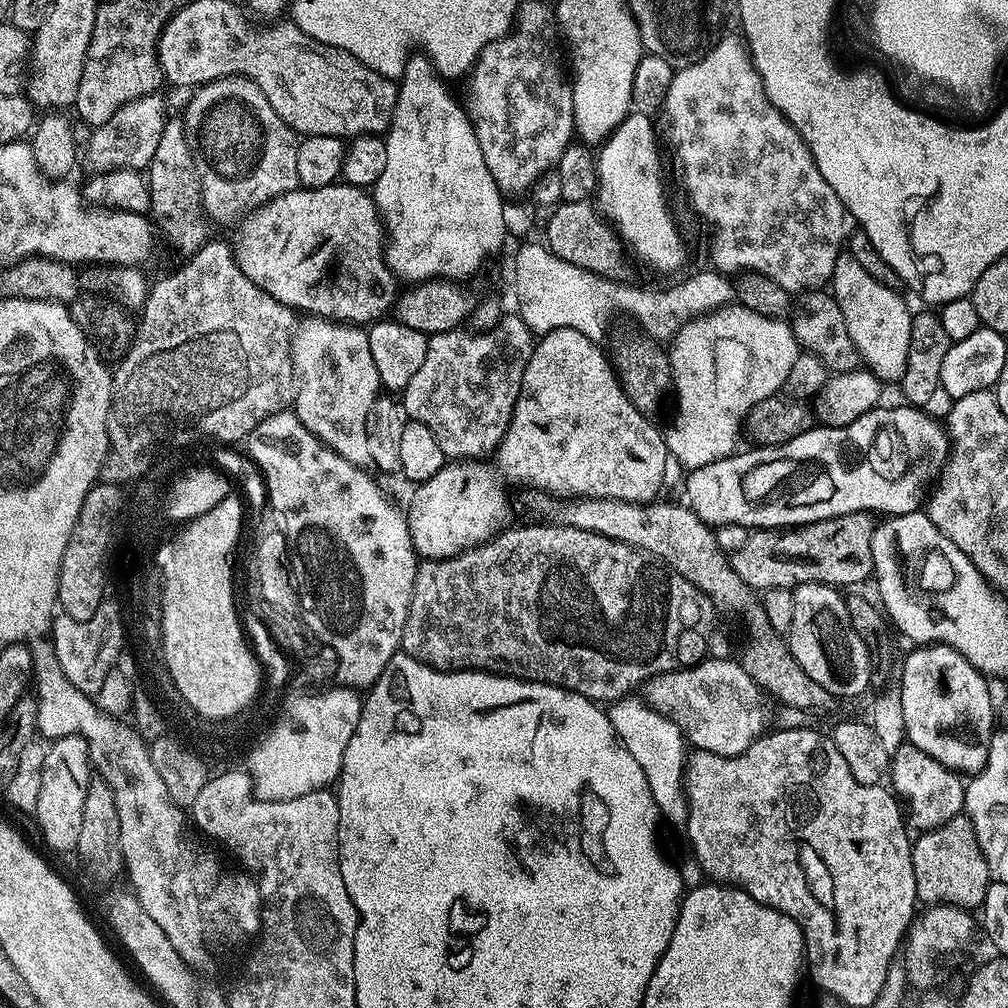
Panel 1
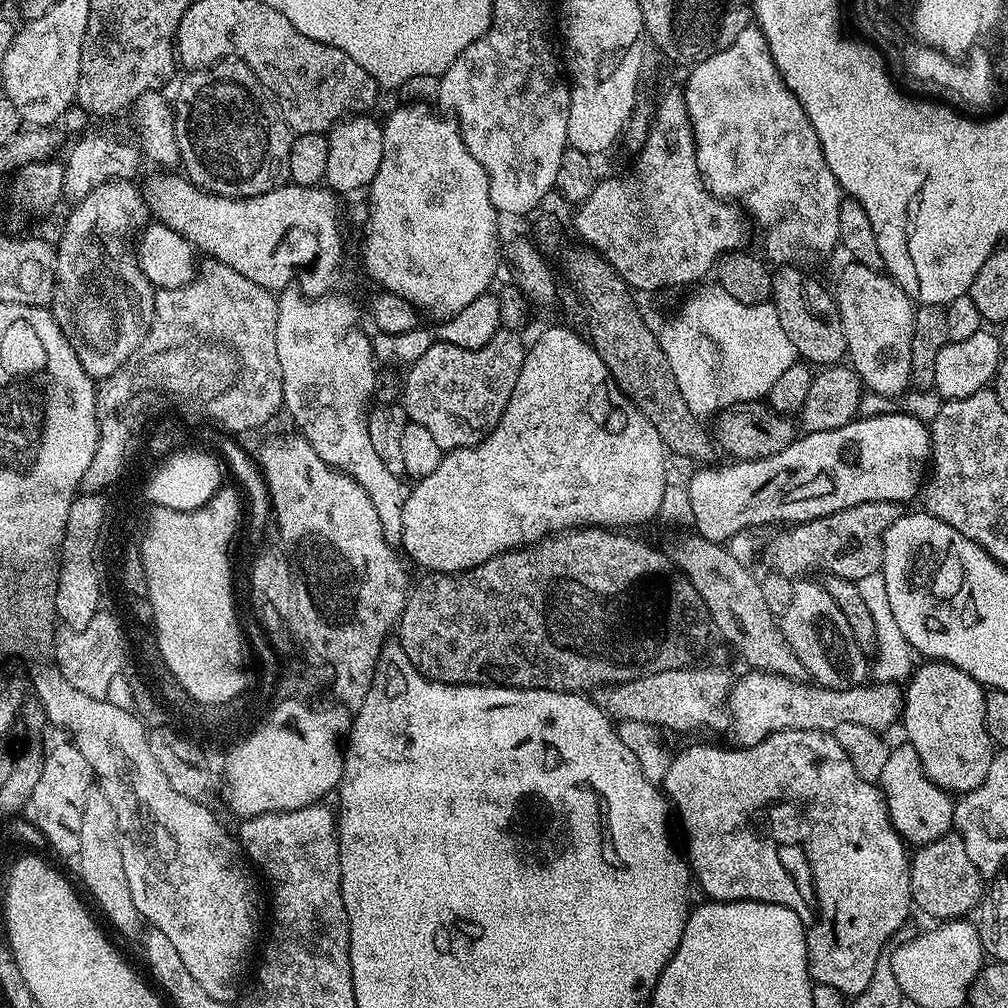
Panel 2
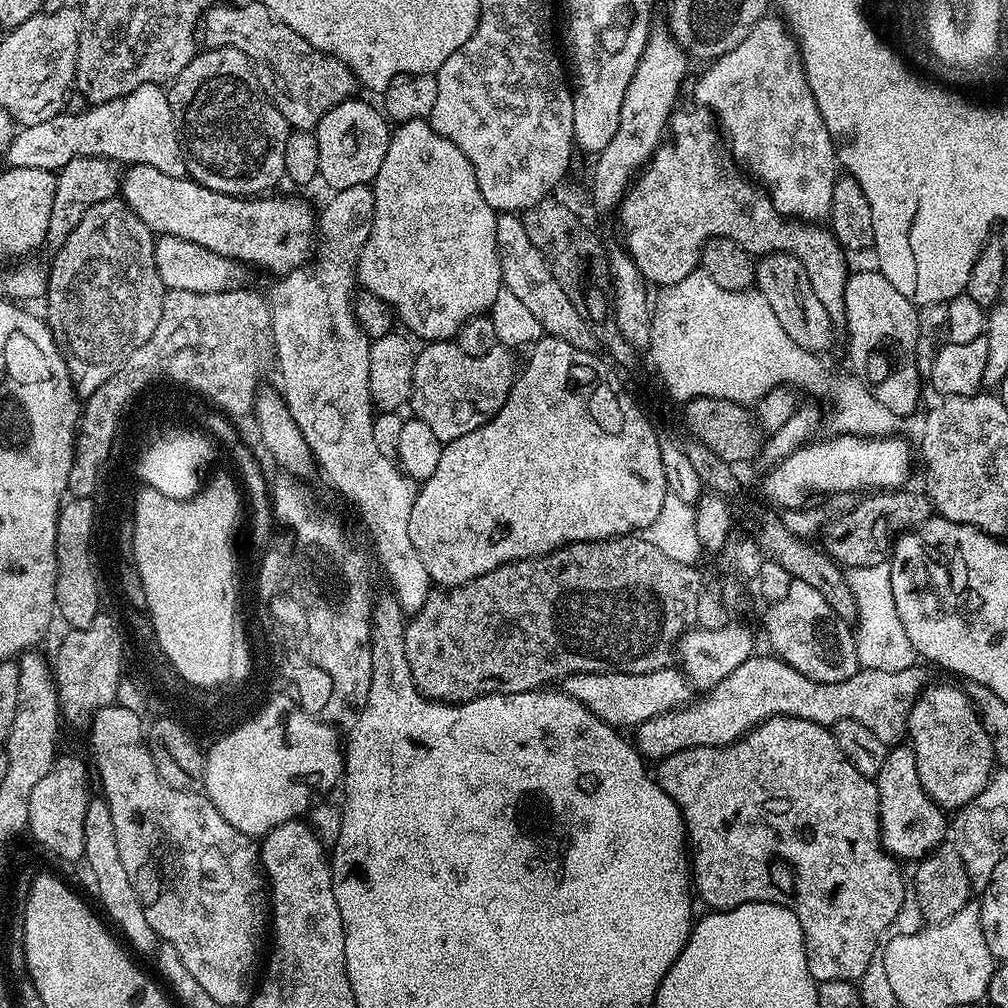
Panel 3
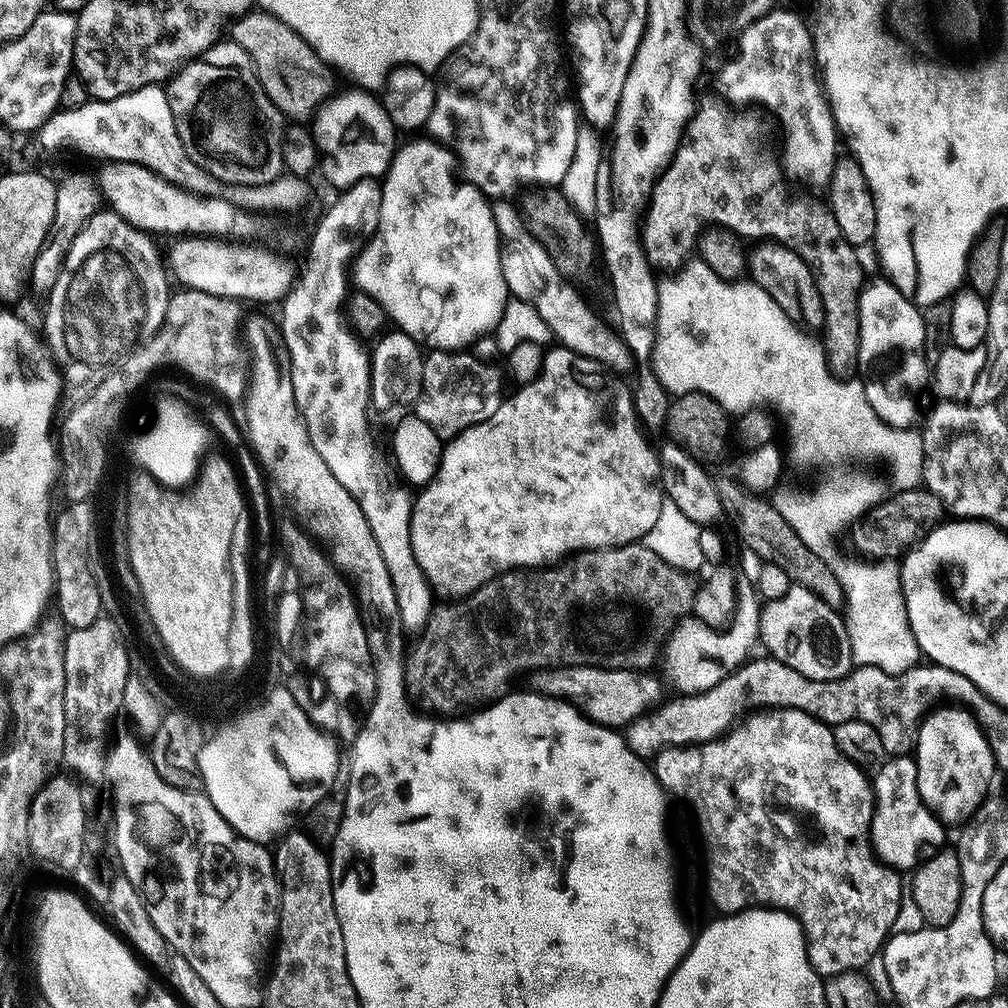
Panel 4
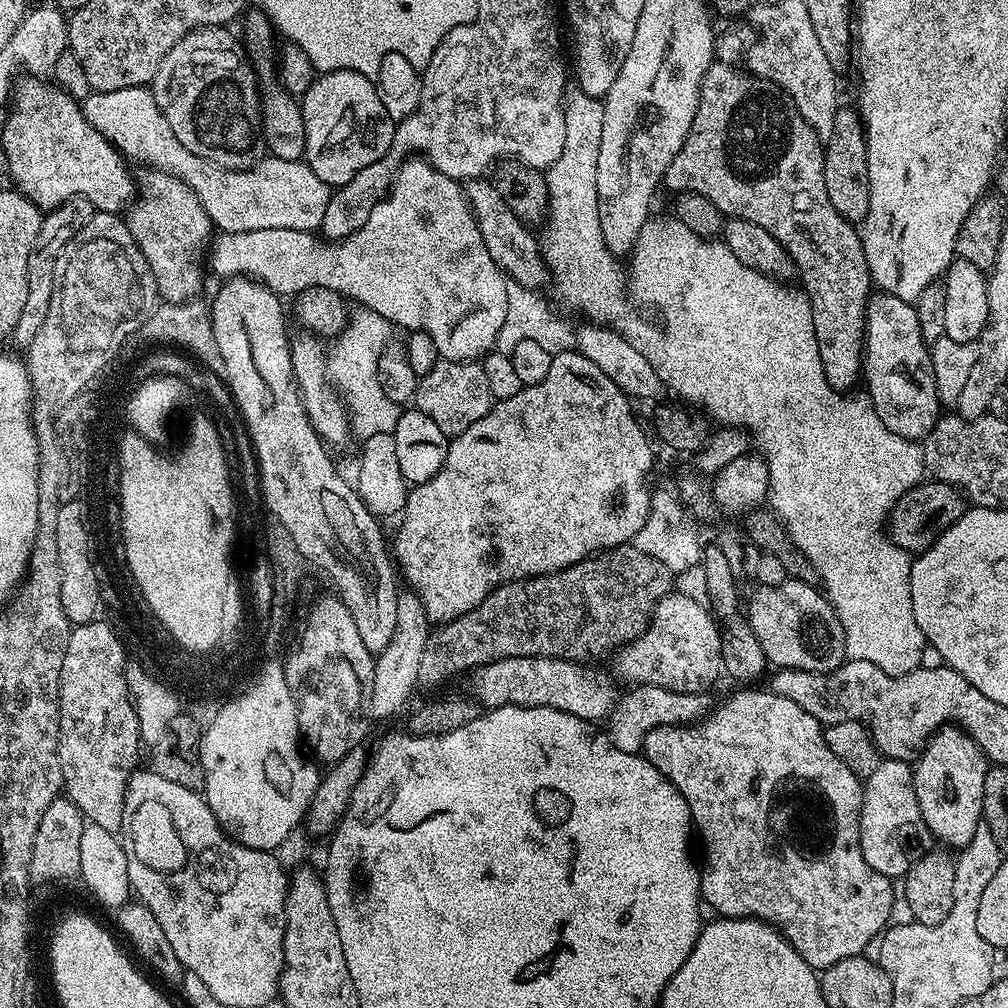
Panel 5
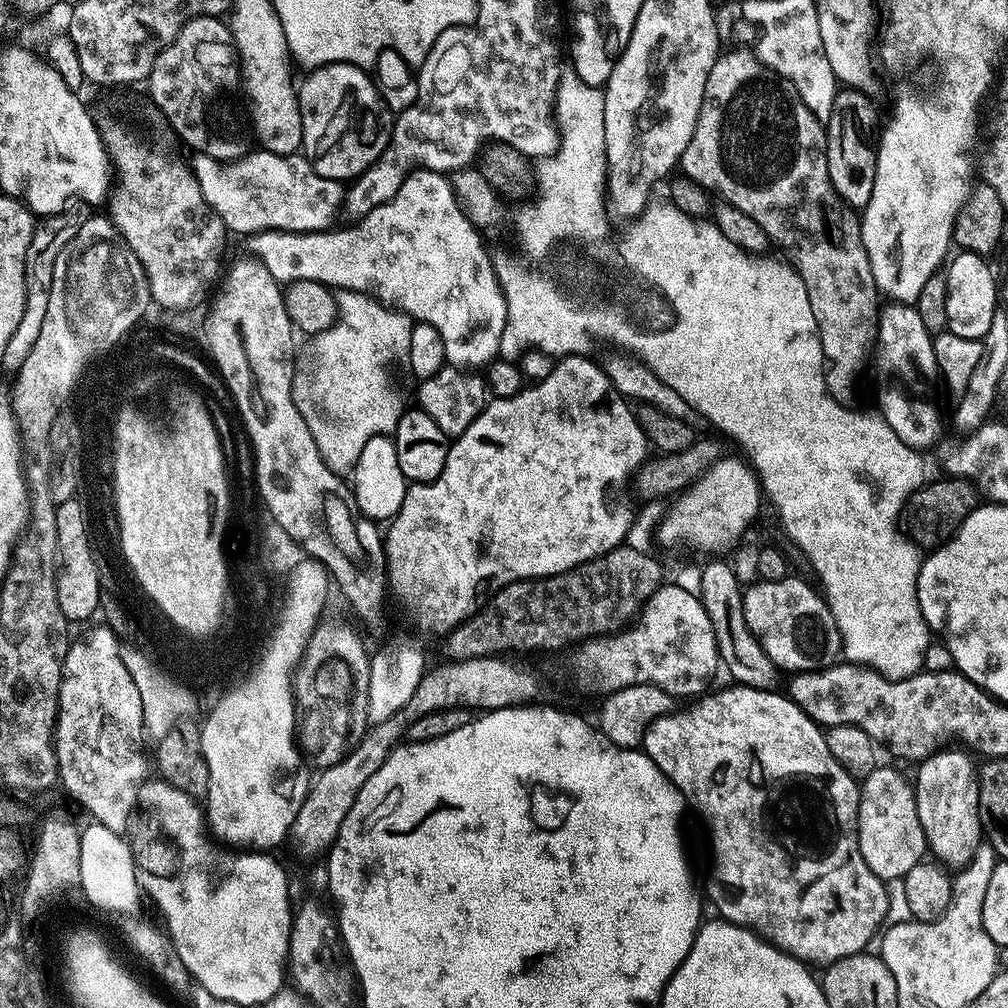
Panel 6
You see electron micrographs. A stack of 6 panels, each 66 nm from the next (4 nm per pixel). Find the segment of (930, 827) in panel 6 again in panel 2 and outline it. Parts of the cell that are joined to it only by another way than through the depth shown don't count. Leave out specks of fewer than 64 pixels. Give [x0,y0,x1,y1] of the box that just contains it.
[902,662,994,794]

